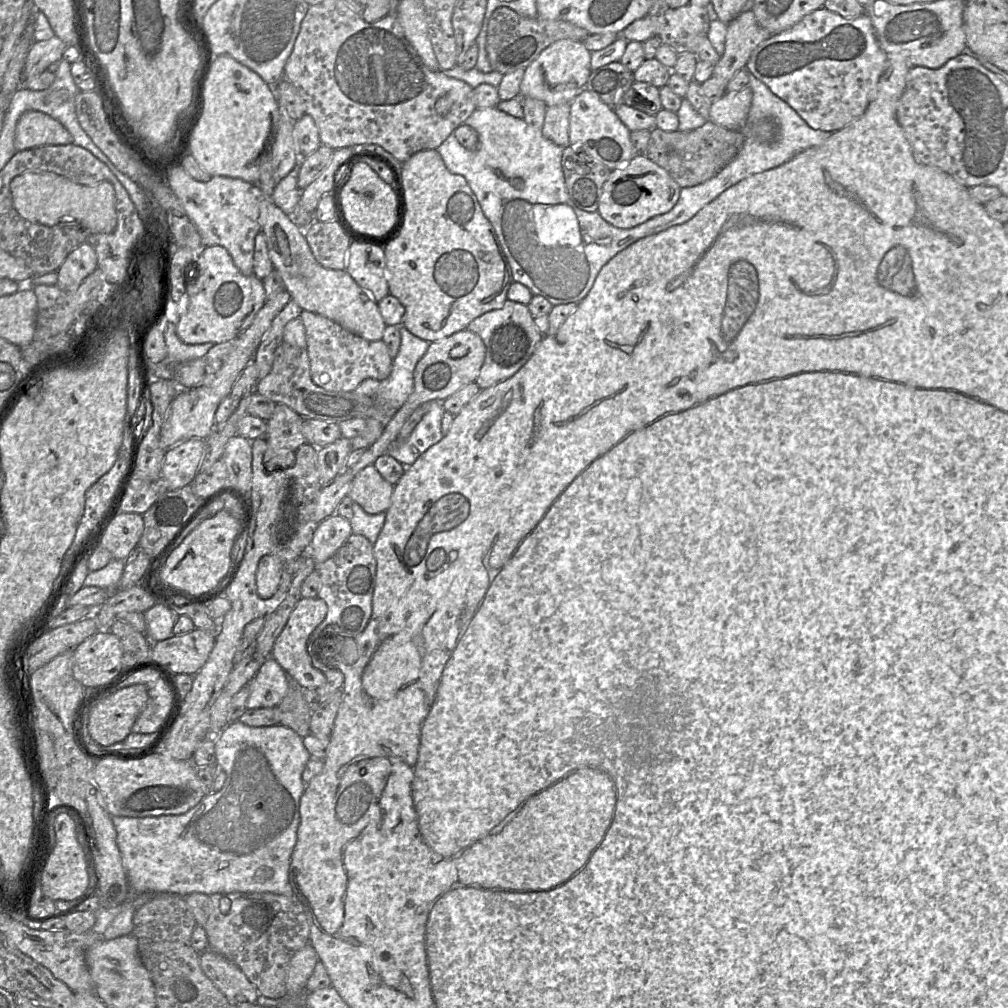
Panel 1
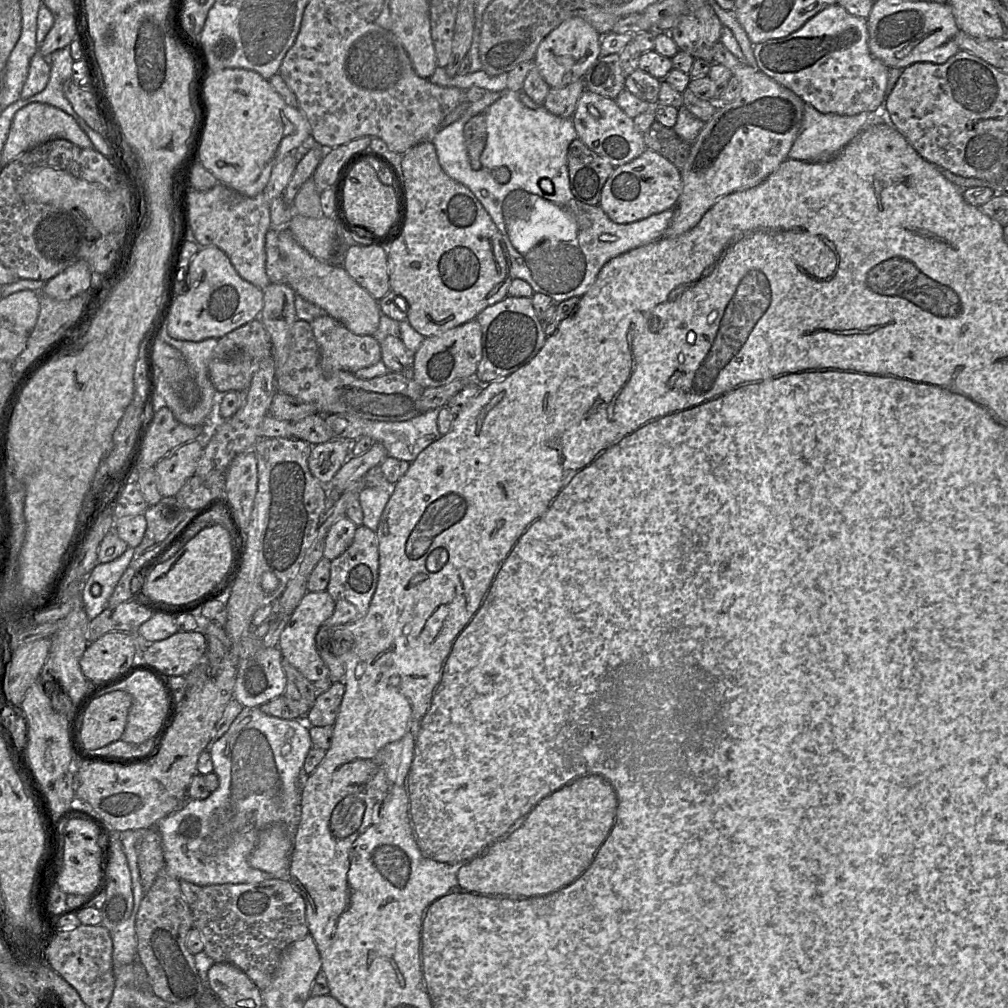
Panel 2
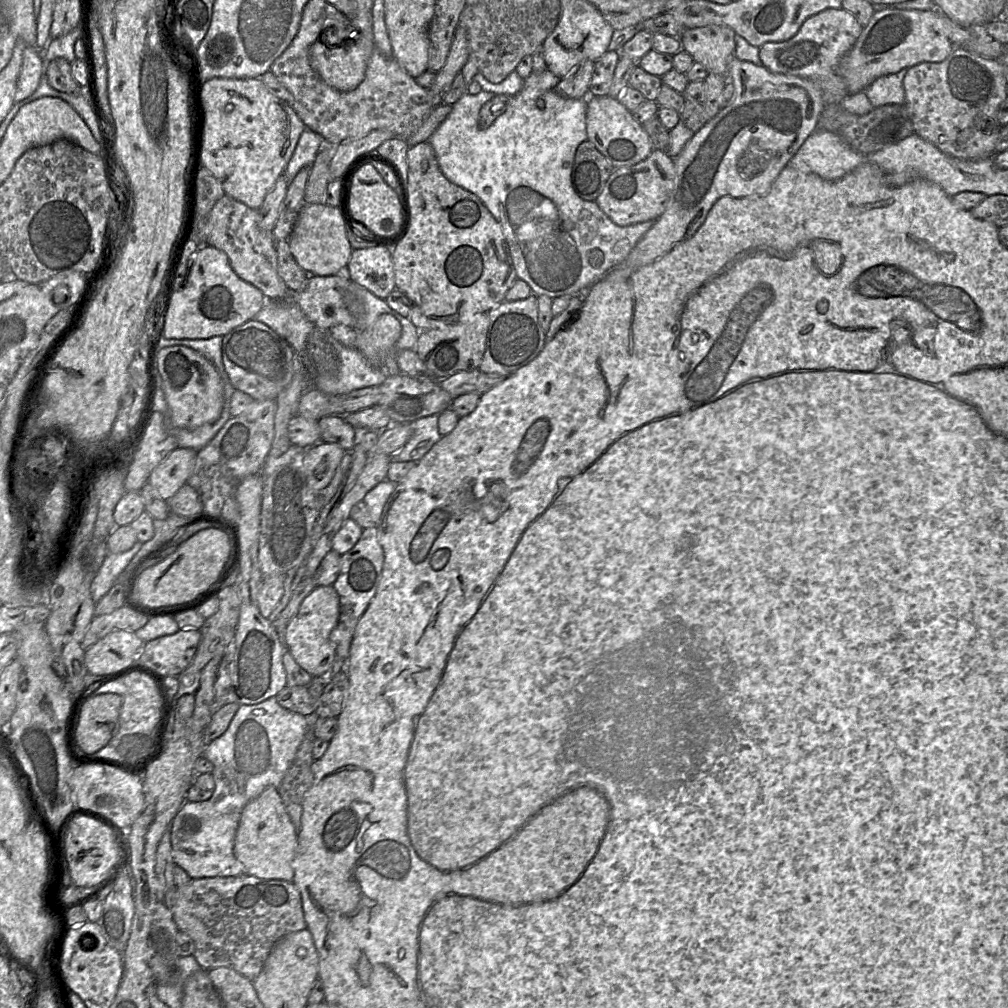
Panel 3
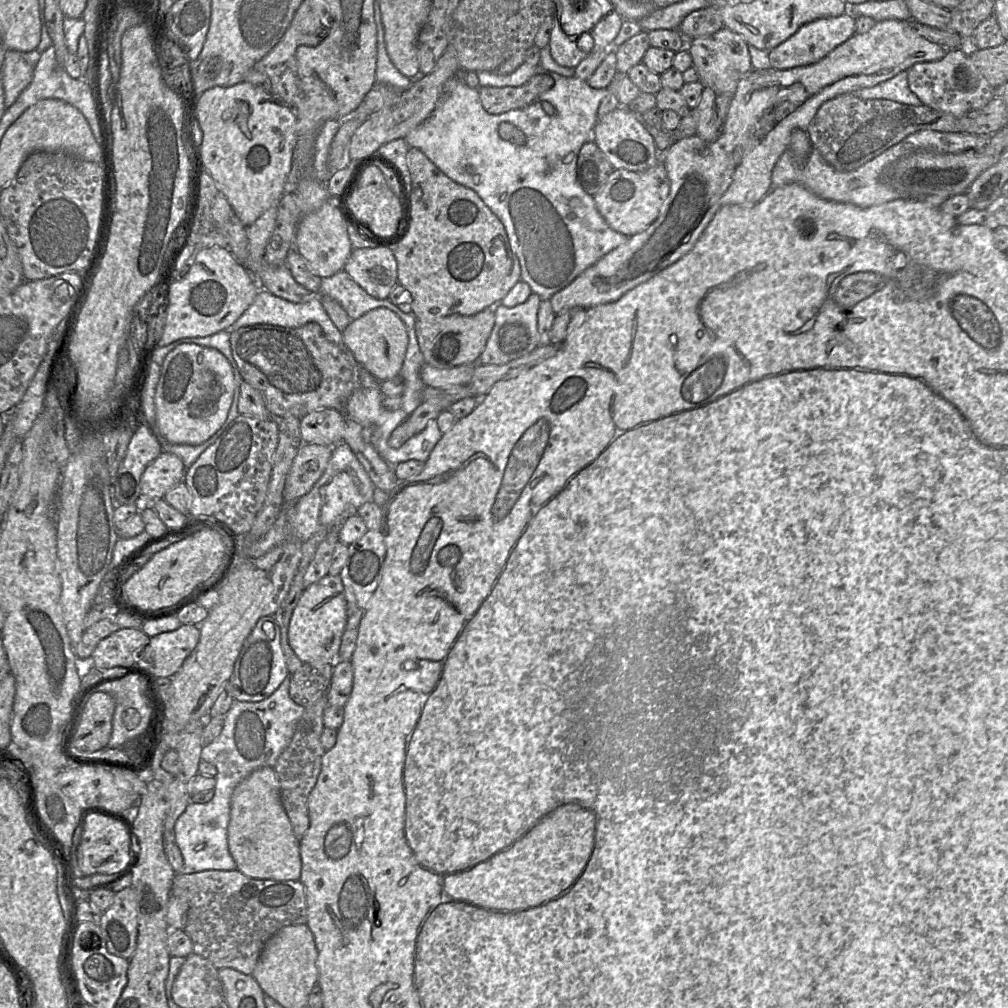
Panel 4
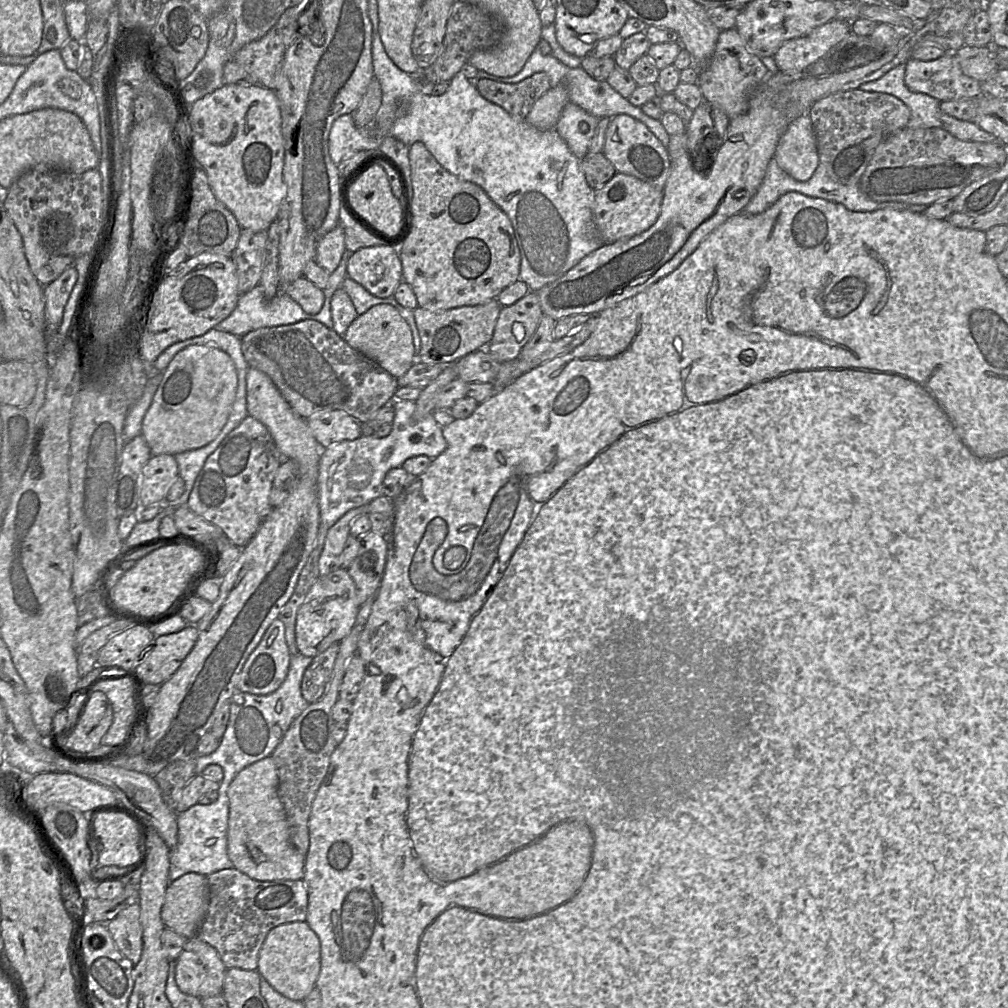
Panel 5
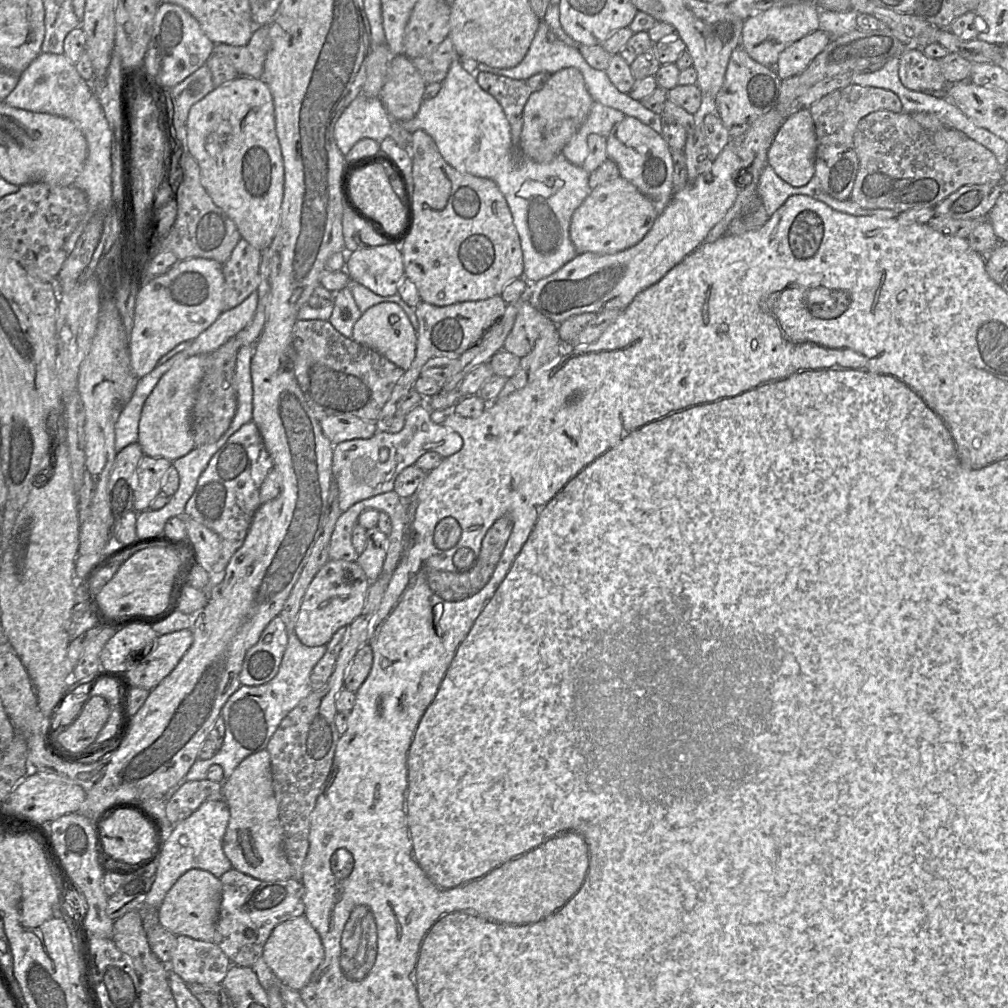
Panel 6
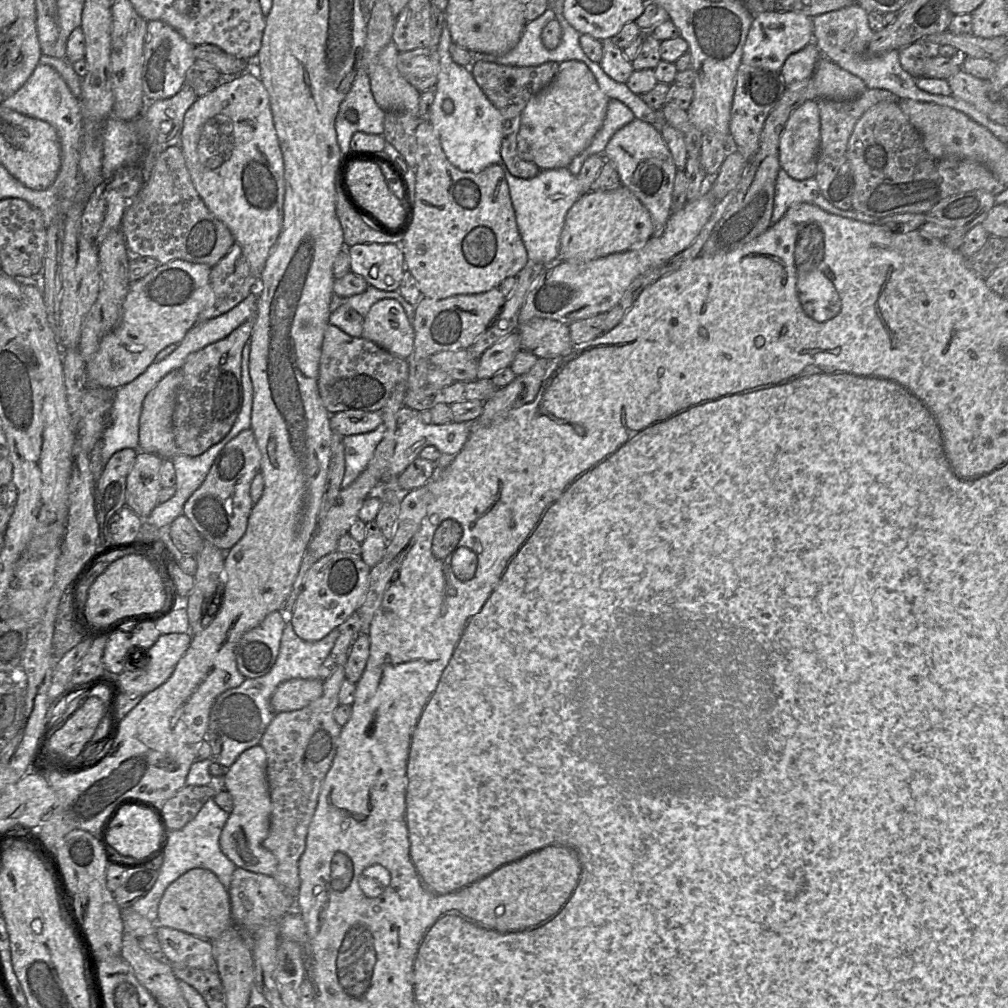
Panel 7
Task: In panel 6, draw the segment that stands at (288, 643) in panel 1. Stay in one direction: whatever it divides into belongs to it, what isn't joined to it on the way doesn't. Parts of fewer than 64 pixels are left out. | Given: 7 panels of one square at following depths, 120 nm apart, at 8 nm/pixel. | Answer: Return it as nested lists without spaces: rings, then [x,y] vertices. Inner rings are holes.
[[[331,560],[317,572],[301,602],[295,623],[295,633],[308,647],[327,645],[341,628],[349,626],[361,613],[370,581],[356,561]]]

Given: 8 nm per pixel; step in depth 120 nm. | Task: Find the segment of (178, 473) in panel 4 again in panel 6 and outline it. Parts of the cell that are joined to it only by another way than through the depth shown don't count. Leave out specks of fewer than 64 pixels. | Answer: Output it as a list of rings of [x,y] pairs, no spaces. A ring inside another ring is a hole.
[[[143,455],[135,473],[134,510],[143,512],[162,493],[164,477],[172,465],[166,458]]]

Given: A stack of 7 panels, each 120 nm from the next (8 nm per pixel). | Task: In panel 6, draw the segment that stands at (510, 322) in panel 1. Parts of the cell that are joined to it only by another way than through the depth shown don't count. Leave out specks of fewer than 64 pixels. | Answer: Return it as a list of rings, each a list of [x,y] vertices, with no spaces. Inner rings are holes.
[[[525,300],[518,309],[513,327],[504,341],[503,350],[519,358],[526,356],[542,331],[551,324],[554,323]]]

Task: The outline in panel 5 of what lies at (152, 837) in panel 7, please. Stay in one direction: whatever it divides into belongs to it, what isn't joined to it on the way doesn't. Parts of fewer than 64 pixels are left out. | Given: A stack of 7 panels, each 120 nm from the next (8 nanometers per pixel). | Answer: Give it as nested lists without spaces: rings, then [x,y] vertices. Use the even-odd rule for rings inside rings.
[[[107,810],[94,819],[95,844],[88,843],[99,865],[127,866],[144,856],[142,825],[125,812]]]

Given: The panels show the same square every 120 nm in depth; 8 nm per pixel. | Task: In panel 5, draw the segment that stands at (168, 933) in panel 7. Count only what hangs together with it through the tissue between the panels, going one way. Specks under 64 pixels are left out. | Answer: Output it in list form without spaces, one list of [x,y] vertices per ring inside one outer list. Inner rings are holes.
[[[196,935],[187,939],[176,959],[175,981],[181,992],[197,998],[222,994],[226,967],[217,950]]]

